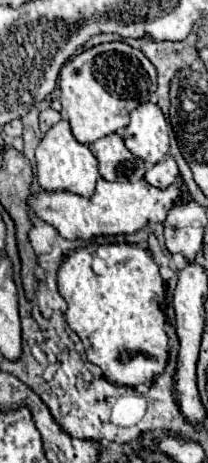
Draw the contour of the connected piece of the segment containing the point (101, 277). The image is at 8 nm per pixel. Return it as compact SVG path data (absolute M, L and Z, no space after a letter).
M105 243L79 247L67 255L57 273L59 293L67 301L65 319L69 327L79 335L85 345L89 363L101 367L103 377L111 383L137 387L139 383L153 381L167 365L167 335L165 335L165 313L161 303L165 301L165 283L159 275L159 267L153 257L136 244Z

